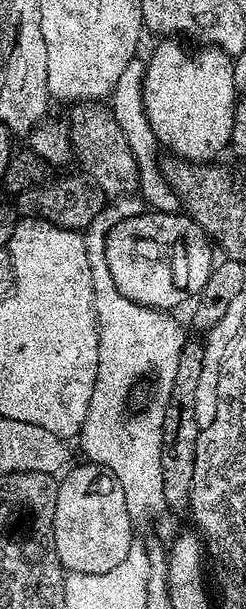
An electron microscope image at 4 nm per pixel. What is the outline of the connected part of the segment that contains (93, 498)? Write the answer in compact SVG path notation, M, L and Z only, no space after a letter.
M93 461L74 465L65 475L58 483L55 504L57 557L69 572L107 573L127 558L135 541L135 521L127 510L123 488L111 470Z

